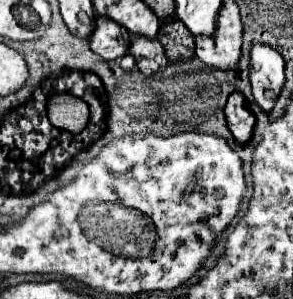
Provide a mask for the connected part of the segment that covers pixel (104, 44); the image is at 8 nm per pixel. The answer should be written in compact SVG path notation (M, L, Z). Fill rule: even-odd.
M99 16L93 38L89 38L89 44L91 44L91 50L101 58L115 60L129 54L129 44L131 44L129 36L131 34L123 26Z

